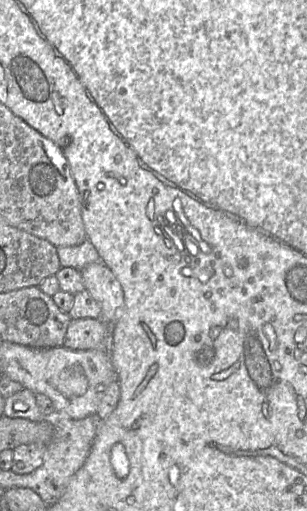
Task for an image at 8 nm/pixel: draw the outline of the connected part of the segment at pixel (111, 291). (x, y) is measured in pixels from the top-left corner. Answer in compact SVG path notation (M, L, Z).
M100 260L80 269L85 289L101 308L100 320L112 332L124 309L122 285L111 269Z

